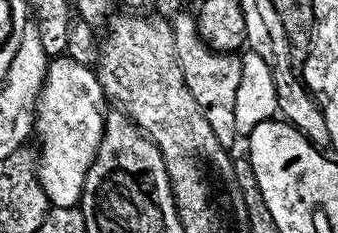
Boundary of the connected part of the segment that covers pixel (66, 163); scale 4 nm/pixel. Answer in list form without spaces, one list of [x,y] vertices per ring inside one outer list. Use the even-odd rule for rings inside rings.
[[[66,55],[50,60],[49,75],[45,78],[45,85],[37,97],[35,110],[35,137],[41,140],[41,165],[39,161],[35,172],[37,184],[41,185],[47,195],[50,206],[58,209],[72,209],[80,202],[87,171],[91,167],[93,156],[97,153],[105,130],[106,112],[107,98],[92,68],[77,63],[75,59]]]

